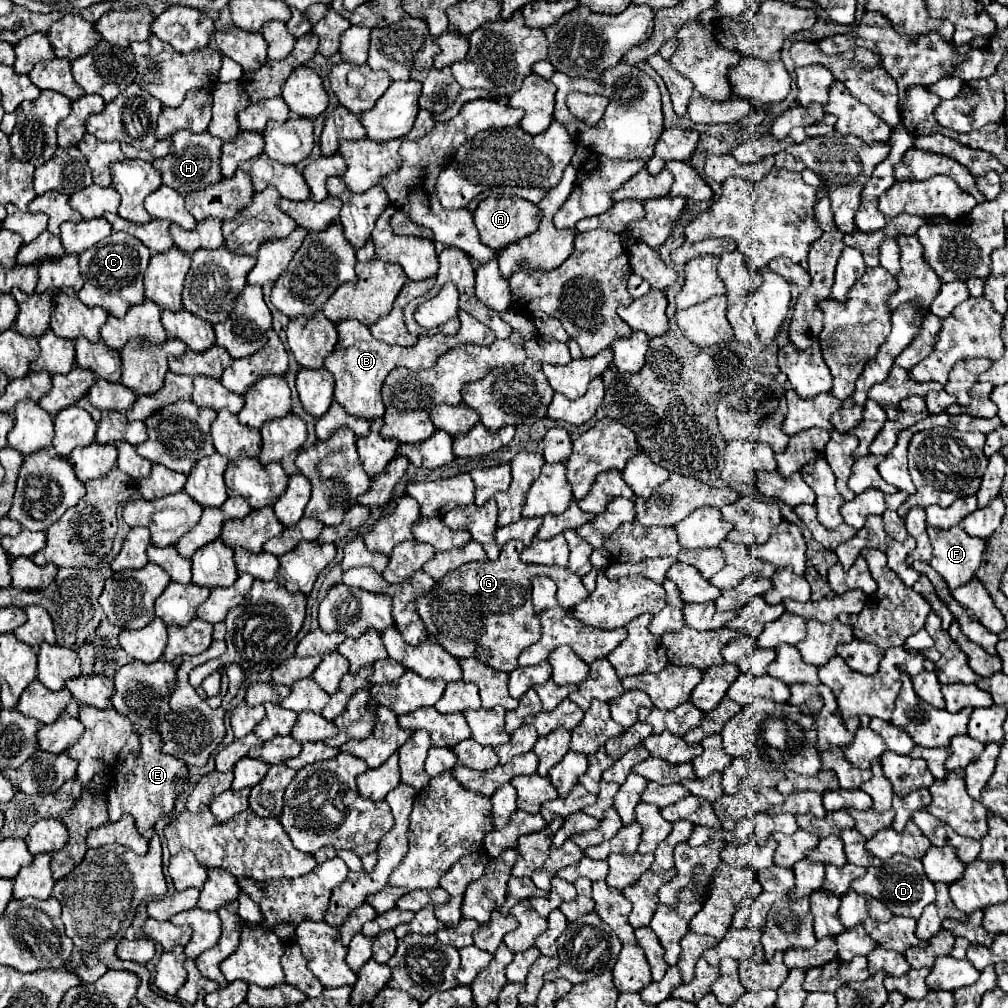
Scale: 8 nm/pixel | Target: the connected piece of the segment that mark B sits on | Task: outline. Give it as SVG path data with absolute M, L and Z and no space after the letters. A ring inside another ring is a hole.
M458 310L460 316L460 332L456 336L444 336L444 334L434 334L434 336L420 336L416 346L404 348L404 346L390 346L386 342L376 340L370 330L354 320L354 318L346 318L340 320L336 324L338 328L338 344L336 350L332 354L326 356L324 360L324 368L328 372L332 372L336 386L334 386L334 400L338 404L342 404L346 408L346 412L350 412L352 416L362 416L366 420L372 418L382 418L384 416L384 404L382 404L382 396L380 396L380 388L386 380L386 376L398 368L398 366L408 366L412 370L424 370L424 368L432 368L440 356L444 356L448 350L462 346L462 344L480 344L480 346L490 346L496 336L494 332L478 322L476 318L472 318L468 312Z

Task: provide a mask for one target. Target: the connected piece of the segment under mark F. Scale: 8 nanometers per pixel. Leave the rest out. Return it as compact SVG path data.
M928 526L928 536L934 548L930 566L946 580L950 590L976 578L976 568L986 548L984 540L968 536L960 526L948 530Z

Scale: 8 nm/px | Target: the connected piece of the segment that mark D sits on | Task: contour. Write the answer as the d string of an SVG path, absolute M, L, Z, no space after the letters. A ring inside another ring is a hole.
M904 858L898 864L898 868L894 868L894 870L888 870L888 866L882 866L882 868L868 866L866 868L866 874L862 878L852 880L852 890L860 892L860 894L870 894L870 896L882 900L896 916L912 916L916 920L920 918L922 910L936 896L934 884L926 878L924 868L922 868L922 862L916 860L916 858ZM912 912L918 912L918 914L912 914Z

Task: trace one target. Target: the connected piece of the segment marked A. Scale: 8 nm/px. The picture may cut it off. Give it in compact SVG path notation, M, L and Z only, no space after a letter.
M486 198L474 212L474 224L480 240L494 248L504 250L512 240L528 236L540 222L536 204L524 198Z

